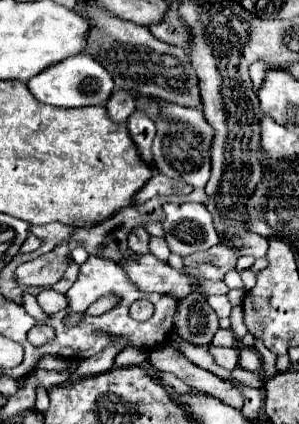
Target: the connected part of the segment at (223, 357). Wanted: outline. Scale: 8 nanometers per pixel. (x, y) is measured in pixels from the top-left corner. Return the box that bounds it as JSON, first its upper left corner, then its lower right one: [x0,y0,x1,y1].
[209,345,239,371]

